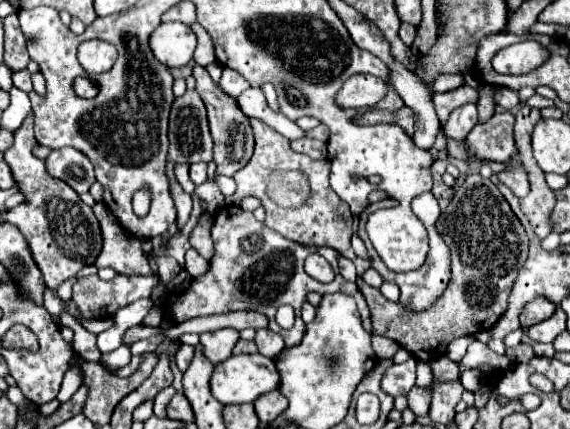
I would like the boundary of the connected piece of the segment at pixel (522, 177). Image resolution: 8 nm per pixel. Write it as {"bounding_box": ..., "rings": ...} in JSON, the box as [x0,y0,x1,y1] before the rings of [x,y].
{"bounding_box":[498,167,530,197],"rings":[[[522,167],[498,173],[498,179],[506,187],[510,187],[510,191],[514,191],[514,195],[518,195],[518,197],[524,197],[530,191],[530,181],[528,181],[528,175],[526,175],[526,171]]]}

